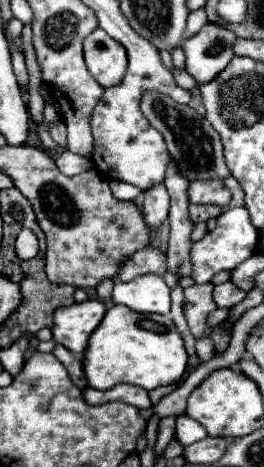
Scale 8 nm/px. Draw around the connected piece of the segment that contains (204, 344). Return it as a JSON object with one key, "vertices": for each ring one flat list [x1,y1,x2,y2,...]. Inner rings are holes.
{"vertices":[[208,336,196,340,196,352,198,352,200,362,206,362,206,360,210,360,214,356,214,348,212,348,212,342,210,342]]}

